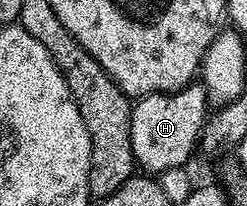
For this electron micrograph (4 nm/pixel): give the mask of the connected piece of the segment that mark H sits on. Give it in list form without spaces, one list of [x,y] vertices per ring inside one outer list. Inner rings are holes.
[[[192,82],[176,92],[153,92],[136,99],[131,109],[131,145],[136,165],[147,174],[184,167],[195,148],[197,152],[208,115],[207,92],[199,82]]]

